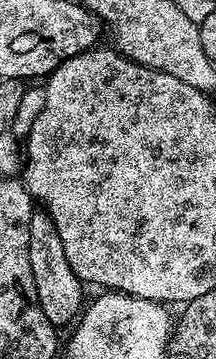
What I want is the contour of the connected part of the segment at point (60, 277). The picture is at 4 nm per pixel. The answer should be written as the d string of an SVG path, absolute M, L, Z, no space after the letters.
M36 208L29 222L28 262L36 285L37 301L40 302L44 316L56 328L61 328L64 324L71 325L83 311L86 290L82 281L68 265L68 258L64 253L64 242L61 241L55 223L44 208Z

